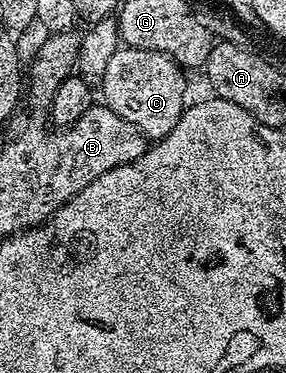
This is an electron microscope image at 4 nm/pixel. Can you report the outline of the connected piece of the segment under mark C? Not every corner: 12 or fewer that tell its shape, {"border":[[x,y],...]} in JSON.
{"border":[[123,46],[106,65],[106,107],[150,141],[184,114],[185,70]]}

